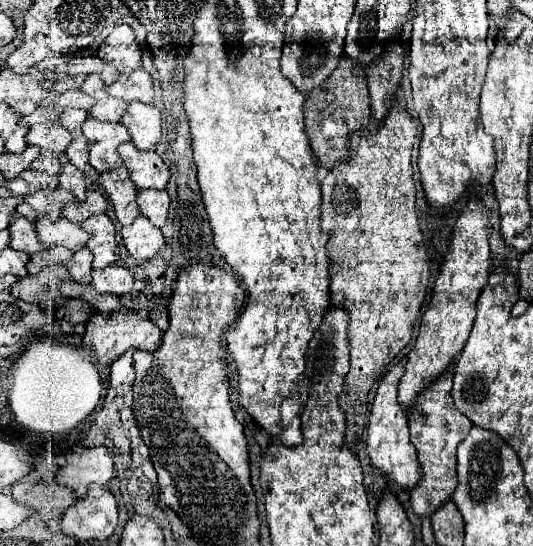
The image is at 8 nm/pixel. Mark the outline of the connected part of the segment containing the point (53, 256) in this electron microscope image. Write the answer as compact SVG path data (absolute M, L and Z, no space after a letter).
M63 247L45 249L45 251L31 255L31 263L27 265L27 271L29 271L29 275L37 275L37 273L41 273L43 267L61 265L61 263L65 263L65 259L71 259L71 251L67 251Z

